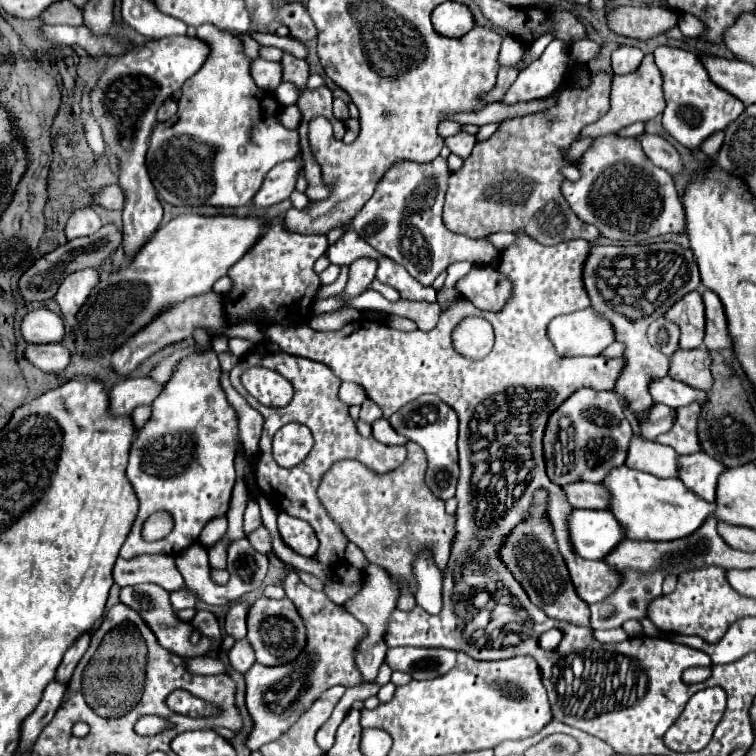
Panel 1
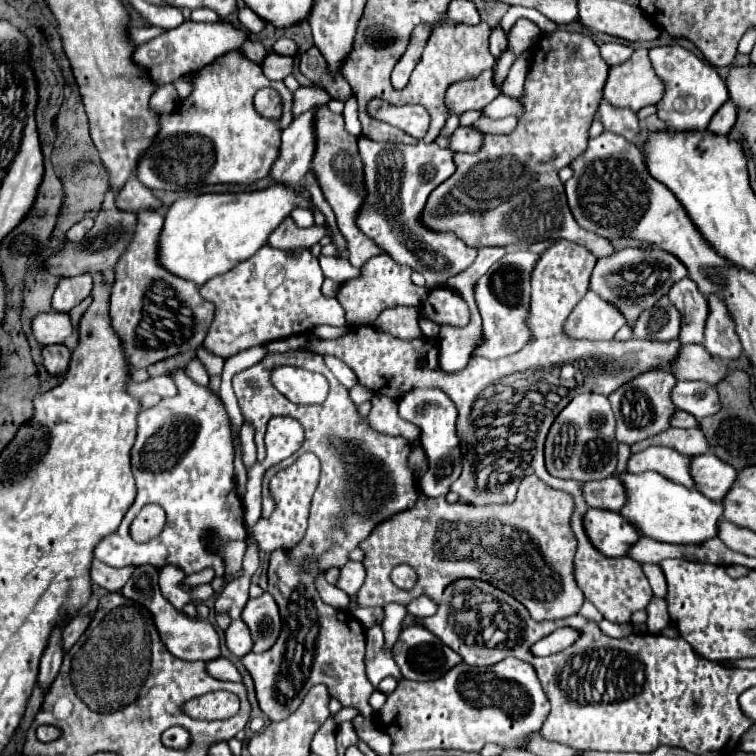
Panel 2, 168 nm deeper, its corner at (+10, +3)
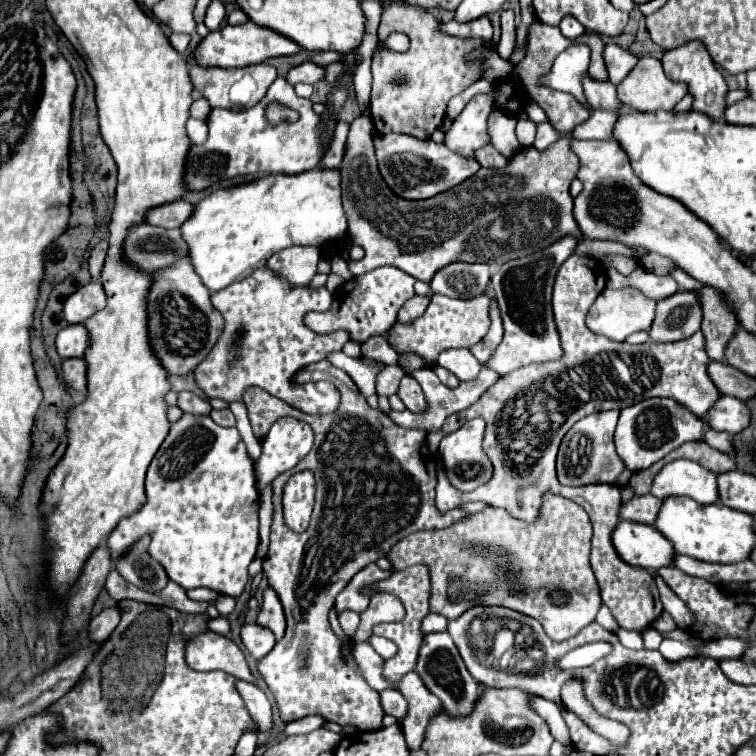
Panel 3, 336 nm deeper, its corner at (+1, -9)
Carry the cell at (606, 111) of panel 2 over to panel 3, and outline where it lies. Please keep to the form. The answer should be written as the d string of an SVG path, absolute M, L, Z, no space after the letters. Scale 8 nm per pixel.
M585 74L581 82L583 82L585 96L587 96L589 104L591 104L595 110L599 110L599 108L609 108L609 110L613 110L613 108L617 108L619 114L623 114L623 112L629 110L627 106L623 106L623 104L619 102L617 92L615 92L615 84L591 80L589 74Z

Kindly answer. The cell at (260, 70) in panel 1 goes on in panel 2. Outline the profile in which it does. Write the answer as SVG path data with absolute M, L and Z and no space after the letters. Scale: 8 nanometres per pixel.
M266 54L260 68L262 68L262 72L266 72L266 78L270 78L270 80L284 80L292 72L294 60L290 56Z

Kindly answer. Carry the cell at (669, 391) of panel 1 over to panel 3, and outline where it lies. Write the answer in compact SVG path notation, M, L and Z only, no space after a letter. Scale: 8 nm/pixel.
M721 396L717 404L711 408L711 414L707 420L713 430L725 430L731 434L737 434L745 430L751 424L749 408L743 400L733 396Z

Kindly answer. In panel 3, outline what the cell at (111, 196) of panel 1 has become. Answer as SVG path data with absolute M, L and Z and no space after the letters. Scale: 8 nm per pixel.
M177 200L177 202L171 202L171 204L151 210L147 214L147 222L153 226L161 226L161 228L181 228L183 222L189 220L193 208L195 206L185 200Z

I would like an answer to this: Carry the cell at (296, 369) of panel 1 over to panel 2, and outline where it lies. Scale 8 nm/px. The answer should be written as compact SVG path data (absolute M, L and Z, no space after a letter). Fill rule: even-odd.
M288 350L284 353L276 353L264 356L264 360L260 360L258 364L238 372L232 378L234 384L234 392L238 398L238 404L242 408L244 420L250 420L254 424L255 437L254 441L257 449L257 461L264 459L264 436L266 426L270 418L284 414L284 416L292 416L296 418L306 432L306 440L302 444L302 448L283 460L279 464L268 468L264 472L262 478L262 516L270 516L276 508L272 496L270 494L270 480L272 476L291 464L293 464L300 454L304 452L314 452L320 462L322 462L322 474L320 474L320 484L314 492L312 498L312 508L310 508L310 518L308 518L308 530L306 536L302 538L302 544L294 550L276 550L270 554L270 568L268 568L268 592L274 596L278 608L280 608L280 616L282 616L282 632L280 638L276 640L276 644L262 654L246 654L242 658L244 668L250 672L252 680L254 680L254 690L256 690L256 700L260 710L266 714L266 718L270 722L280 722L286 720L302 702L302 698L306 696L306 692L314 686L314 684L326 684L330 694L334 698L338 698L342 702L342 706L354 706L360 710L362 716L372 718L374 710L368 704L370 694L374 692L374 686L368 682L366 672L364 672L364 626L358 618L346 618L346 614L342 610L336 610L332 606L328 606L326 602L322 602L322 598L318 596L316 588L314 588L314 574L316 572L326 572L332 566L342 568L348 562L348 552L352 548L358 546L360 540L364 540L370 534L370 528L374 528L376 524L380 524L382 520L386 520L388 516L402 512L406 508L412 508L416 498L418 498L418 488L414 486L414 476L410 474L408 468L408 454L410 454L410 442L404 438L394 438L394 436L384 436L374 432L366 420L362 420L358 416L356 406L352 404L348 390L334 378L334 374L326 368L324 358L320 354L308 352L308 350ZM277 366L297 366L308 368L312 372L318 372L326 376L328 384L330 384L330 392L328 398L322 404L294 404L290 402L286 396L282 396L274 386L272 386L270 377L272 369ZM250 382L256 384L256 388L250 388Z

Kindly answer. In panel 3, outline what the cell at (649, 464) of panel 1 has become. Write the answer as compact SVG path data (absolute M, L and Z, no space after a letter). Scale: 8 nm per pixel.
M673 460L661 468L661 472L655 476L651 494L657 498L669 498L669 496L687 496L699 504L713 504L719 500L719 490L717 490L717 476L703 468L701 464L693 460Z

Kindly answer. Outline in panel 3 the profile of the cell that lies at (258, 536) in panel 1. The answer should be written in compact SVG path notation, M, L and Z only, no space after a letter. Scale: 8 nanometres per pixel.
M279 418L263 438L263 454L257 460L257 482L263 490L285 470L291 470L313 446L313 430L307 422Z

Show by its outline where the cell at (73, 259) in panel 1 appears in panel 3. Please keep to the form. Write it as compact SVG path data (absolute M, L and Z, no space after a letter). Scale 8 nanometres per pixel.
M139 224L129 232L125 256L131 264L137 264L147 272L159 272L175 264L179 256L189 258L189 248L181 236L181 230Z

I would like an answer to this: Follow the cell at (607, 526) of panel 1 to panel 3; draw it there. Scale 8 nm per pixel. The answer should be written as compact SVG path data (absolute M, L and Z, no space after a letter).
M621 520L613 532L613 546L627 564L651 572L673 566L677 556L673 544L655 526L641 522Z

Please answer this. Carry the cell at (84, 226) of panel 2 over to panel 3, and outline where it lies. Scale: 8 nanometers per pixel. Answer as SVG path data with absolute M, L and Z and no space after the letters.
M103 240L103 242L99 242L99 244L93 248L93 252L91 252L91 256L89 256L89 272L91 272L93 280L99 280L99 274L101 274L105 256L107 256L107 248L109 248L109 244L107 244L107 240Z

